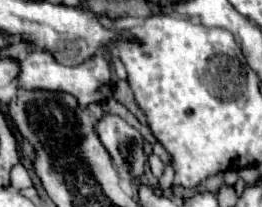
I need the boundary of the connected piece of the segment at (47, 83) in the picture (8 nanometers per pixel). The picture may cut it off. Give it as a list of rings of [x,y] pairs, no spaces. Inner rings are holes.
[[[37,50],[29,54],[25,60],[21,60],[21,72],[19,72],[19,88],[25,90],[57,90],[73,94],[81,106],[87,106],[91,102],[103,102],[113,94],[111,88],[111,68],[109,62],[103,56],[95,56],[79,66],[61,66],[57,64],[51,54]]]

